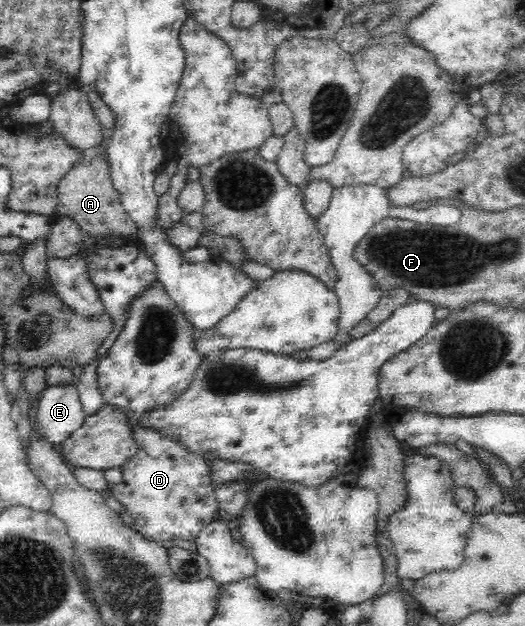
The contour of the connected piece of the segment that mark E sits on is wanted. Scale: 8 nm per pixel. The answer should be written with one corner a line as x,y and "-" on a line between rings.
76,378
67,386
49,386
42,392
34,426
47,443
59,445
77,430
86,414
83,412

